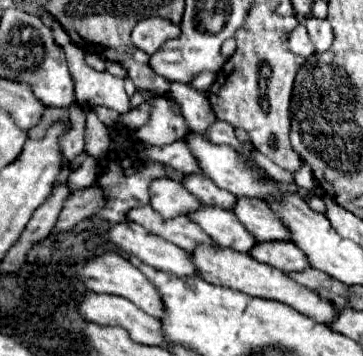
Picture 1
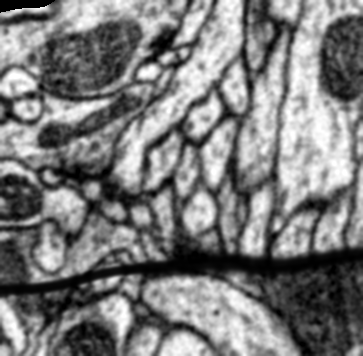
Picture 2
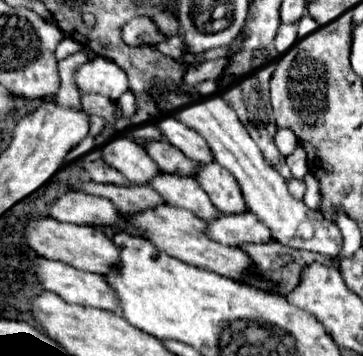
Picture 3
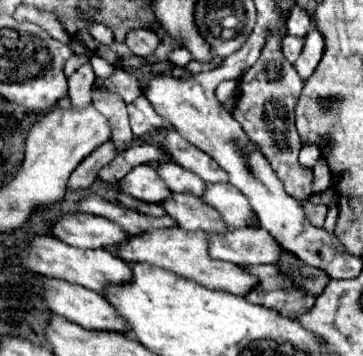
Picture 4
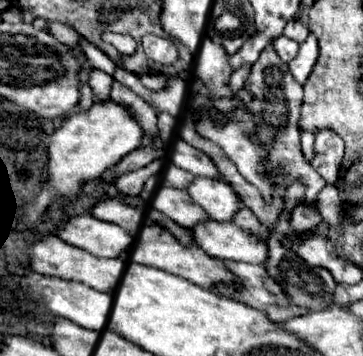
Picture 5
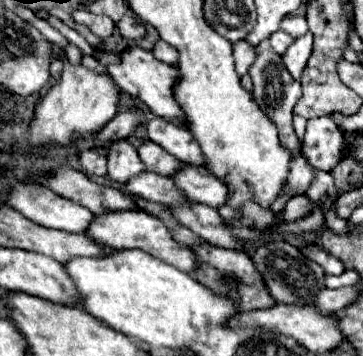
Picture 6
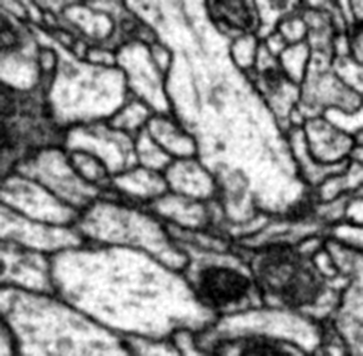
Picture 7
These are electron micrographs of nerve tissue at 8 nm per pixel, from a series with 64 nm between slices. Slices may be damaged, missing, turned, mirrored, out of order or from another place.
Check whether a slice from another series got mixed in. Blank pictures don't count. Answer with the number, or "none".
none

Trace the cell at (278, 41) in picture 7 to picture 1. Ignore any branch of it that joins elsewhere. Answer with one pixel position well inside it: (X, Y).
(300, 43)

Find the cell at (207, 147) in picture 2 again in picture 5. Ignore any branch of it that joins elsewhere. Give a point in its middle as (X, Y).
(177, 203)

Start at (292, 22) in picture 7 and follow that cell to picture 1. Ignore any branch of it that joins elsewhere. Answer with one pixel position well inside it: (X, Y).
(303, 1)

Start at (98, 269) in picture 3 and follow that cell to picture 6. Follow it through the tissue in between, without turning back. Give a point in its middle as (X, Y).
(10, 229)

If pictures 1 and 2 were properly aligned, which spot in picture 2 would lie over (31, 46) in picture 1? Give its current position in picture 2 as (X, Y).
(81, 341)

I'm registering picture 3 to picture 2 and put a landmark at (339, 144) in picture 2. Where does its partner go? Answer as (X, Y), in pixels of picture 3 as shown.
(178, 323)

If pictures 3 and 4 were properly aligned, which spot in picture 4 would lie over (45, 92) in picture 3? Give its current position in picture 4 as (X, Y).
(57, 105)

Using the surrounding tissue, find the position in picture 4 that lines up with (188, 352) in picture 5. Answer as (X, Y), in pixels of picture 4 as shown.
(188, 350)

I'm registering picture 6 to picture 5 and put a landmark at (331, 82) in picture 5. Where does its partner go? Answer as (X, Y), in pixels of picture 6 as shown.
(326, 73)

